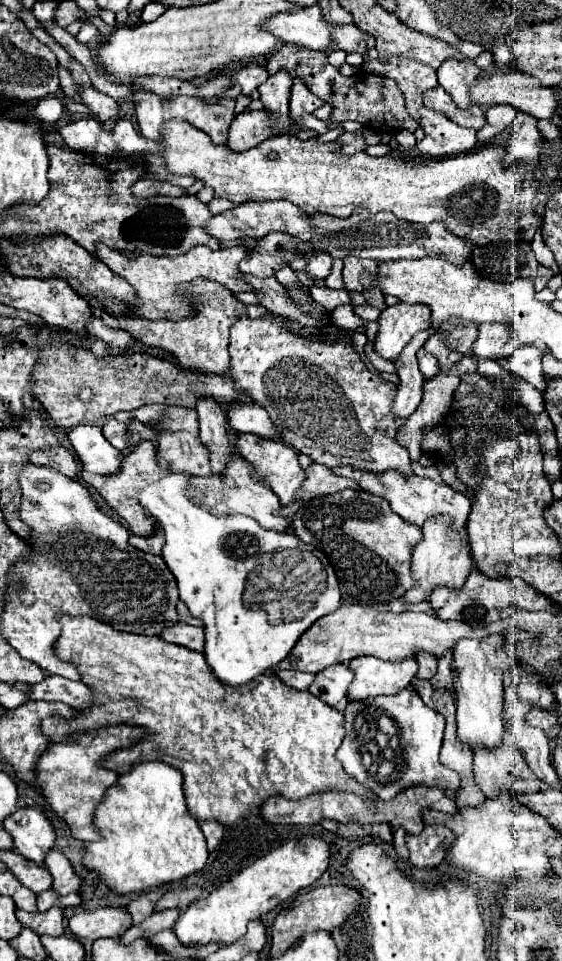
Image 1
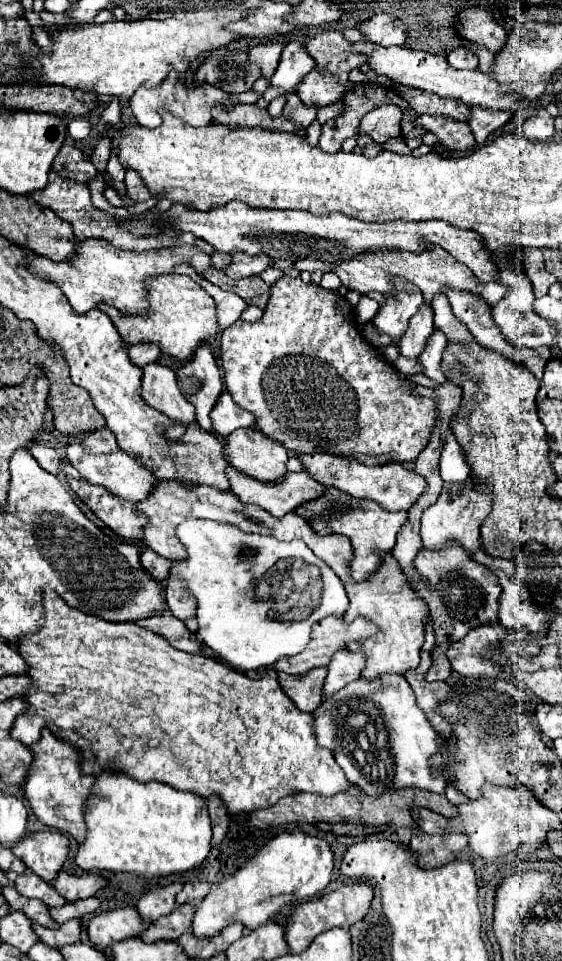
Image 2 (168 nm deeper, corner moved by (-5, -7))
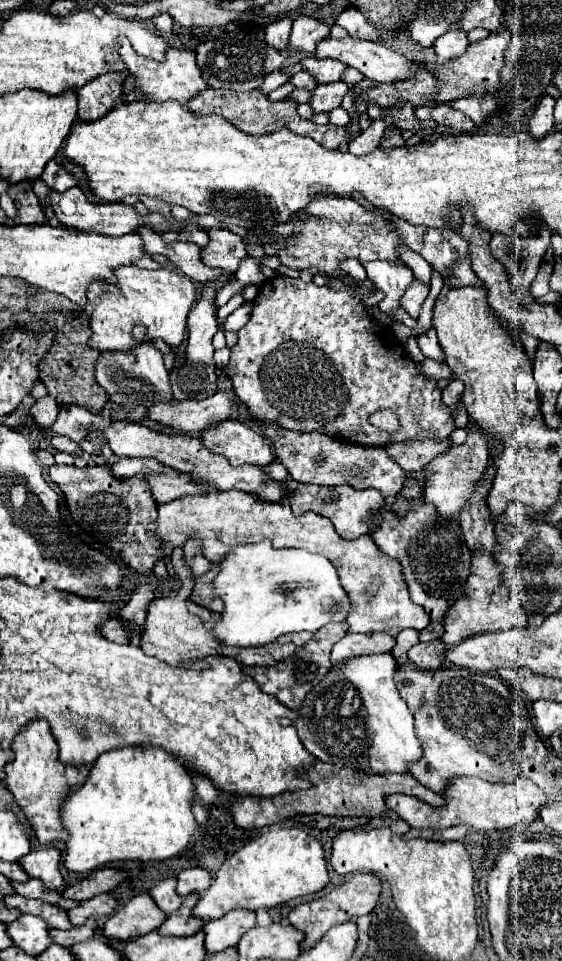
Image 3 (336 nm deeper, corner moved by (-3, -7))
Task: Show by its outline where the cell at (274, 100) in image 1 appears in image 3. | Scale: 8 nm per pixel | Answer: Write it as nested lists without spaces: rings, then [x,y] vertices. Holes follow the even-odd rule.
[[[298,15],[294,19],[292,35],[288,47],[292,51],[314,51],[316,43],[330,35],[330,25],[324,21],[318,21],[308,15]]]

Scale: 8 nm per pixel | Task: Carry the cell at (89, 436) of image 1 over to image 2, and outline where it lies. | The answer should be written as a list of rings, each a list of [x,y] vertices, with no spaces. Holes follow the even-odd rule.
[[[72,443],[66,449],[66,455],[70,459],[70,463],[80,471],[80,475],[90,481],[92,485],[100,485],[104,489],[108,489],[112,495],[126,499],[126,501],[142,501],[150,495],[152,491],[152,483],[156,481],[156,477],[142,465],[138,465],[128,453],[124,453],[122,449],[116,449],[112,453],[90,453],[82,443]]]

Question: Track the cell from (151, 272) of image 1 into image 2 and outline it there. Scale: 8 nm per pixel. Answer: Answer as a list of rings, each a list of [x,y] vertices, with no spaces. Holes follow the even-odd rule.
[[[88,239],[76,245],[76,257],[72,261],[64,261],[64,263],[54,263],[50,259],[44,257],[36,257],[32,251],[24,249],[28,255],[28,267],[40,275],[40,277],[48,277],[50,281],[54,281],[64,295],[68,297],[70,305],[74,307],[76,313],[86,313],[94,307],[98,307],[98,303],[106,303],[106,305],[114,305],[120,313],[124,315],[148,315],[150,313],[150,305],[148,305],[148,279],[150,277],[160,277],[160,275],[170,275],[174,273],[176,265],[190,265],[200,277],[204,277],[204,273],[208,269],[212,269],[212,261],[210,255],[206,255],[204,251],[194,251],[194,255],[190,257],[190,247],[174,247],[174,249],[154,249],[154,251],[122,251],[116,249],[114,245],[110,245],[104,239]]]

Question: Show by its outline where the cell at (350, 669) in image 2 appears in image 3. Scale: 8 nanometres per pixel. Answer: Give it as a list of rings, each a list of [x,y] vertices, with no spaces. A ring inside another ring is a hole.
[[[348,633],[342,641],[332,647],[332,665],[338,665],[342,659],[352,655],[372,655],[390,651],[396,645],[396,639],[390,633]]]

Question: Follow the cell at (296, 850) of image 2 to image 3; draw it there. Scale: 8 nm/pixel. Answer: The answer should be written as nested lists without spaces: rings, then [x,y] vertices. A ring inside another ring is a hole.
[[[272,827],[222,863],[210,889],[200,897],[192,913],[200,919],[218,919],[232,909],[256,911],[260,907],[276,907],[290,899],[322,891],[328,879],[324,849],[314,837],[298,827]]]

